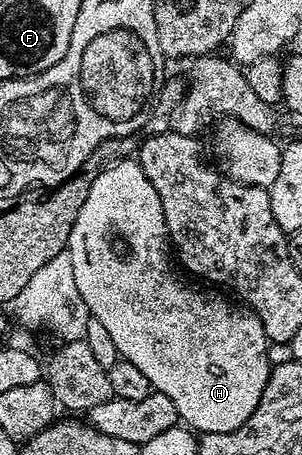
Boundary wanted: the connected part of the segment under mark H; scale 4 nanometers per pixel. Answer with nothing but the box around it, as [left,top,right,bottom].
[66,158,273,435]

